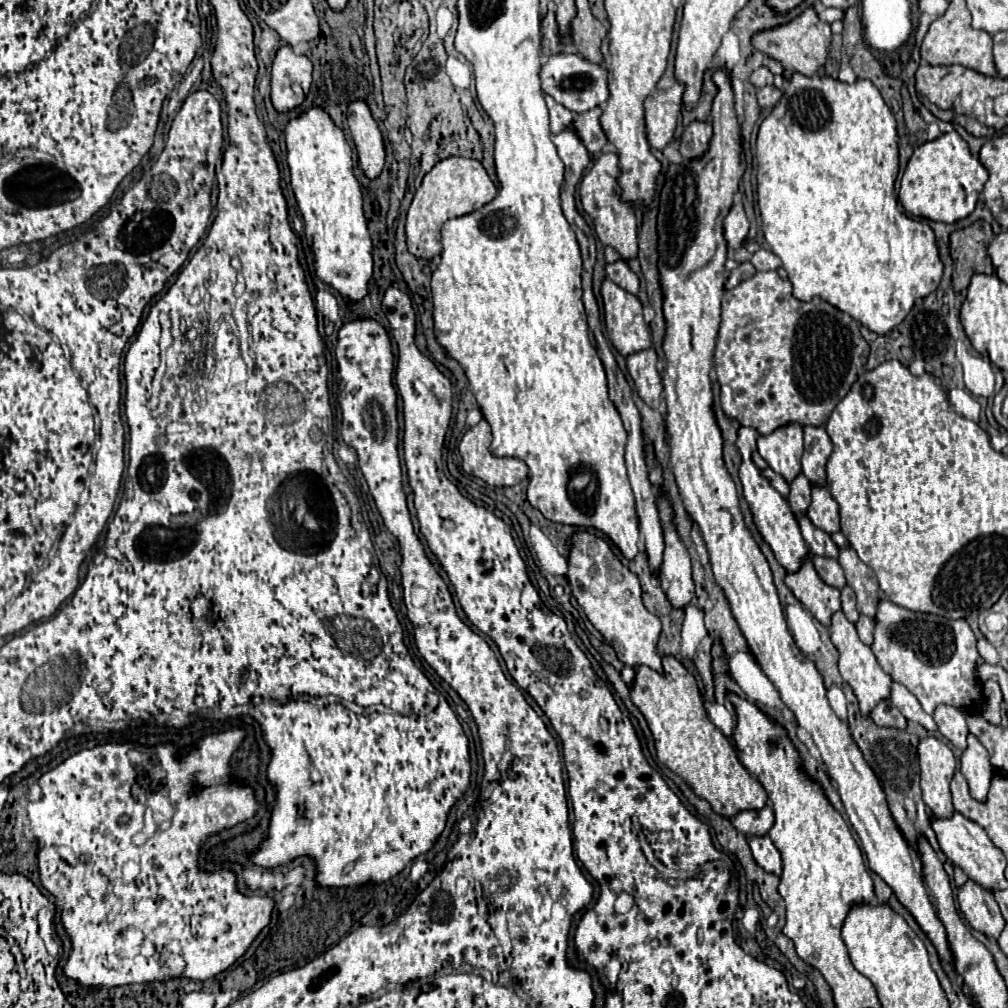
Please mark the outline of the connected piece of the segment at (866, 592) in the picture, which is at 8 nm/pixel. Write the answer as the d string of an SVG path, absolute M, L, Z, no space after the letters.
M840 548L838 562L846 574L848 586L856 592L858 596L858 612L866 614L868 618L874 618L876 614L876 604L880 602L880 586L878 580L858 556L854 548Z

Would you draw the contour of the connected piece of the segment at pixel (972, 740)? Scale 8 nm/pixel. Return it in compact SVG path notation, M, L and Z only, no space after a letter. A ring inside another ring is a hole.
M968 734L968 746L960 758L960 770L970 784L970 794L976 800L984 800L990 786L992 764L990 764L988 750L972 734Z

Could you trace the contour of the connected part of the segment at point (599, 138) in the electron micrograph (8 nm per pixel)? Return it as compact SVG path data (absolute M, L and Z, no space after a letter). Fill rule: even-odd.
M596 106L584 114L578 114L572 122L572 130L578 134L578 138L582 140L582 144L590 154L598 154L606 144L606 134L600 126L600 116L602 108Z

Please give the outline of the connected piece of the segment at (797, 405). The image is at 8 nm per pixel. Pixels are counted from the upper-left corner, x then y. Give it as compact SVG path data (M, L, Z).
M756 272L752 278L740 282L736 288L726 290L724 298L722 298L722 322L720 322L720 332L718 332L718 342L716 342L716 350L714 350L714 362L716 362L716 374L718 374L718 382L720 382L720 402L724 412L730 418L736 418L742 426L752 426L756 428L760 434L770 434L772 430L790 424L790 422L800 422L800 424L812 424L812 426L820 426L826 424L828 416L832 414L832 410L836 408L836 404L848 394L848 390L852 388L852 384L858 378L858 372L864 368L868 358L868 344L864 342L862 334L860 334L860 324L840 312L838 308L830 306L828 302L824 302L822 298L814 298L812 302L800 302L792 296L792 284L788 280L782 280L778 276L778 272Z

